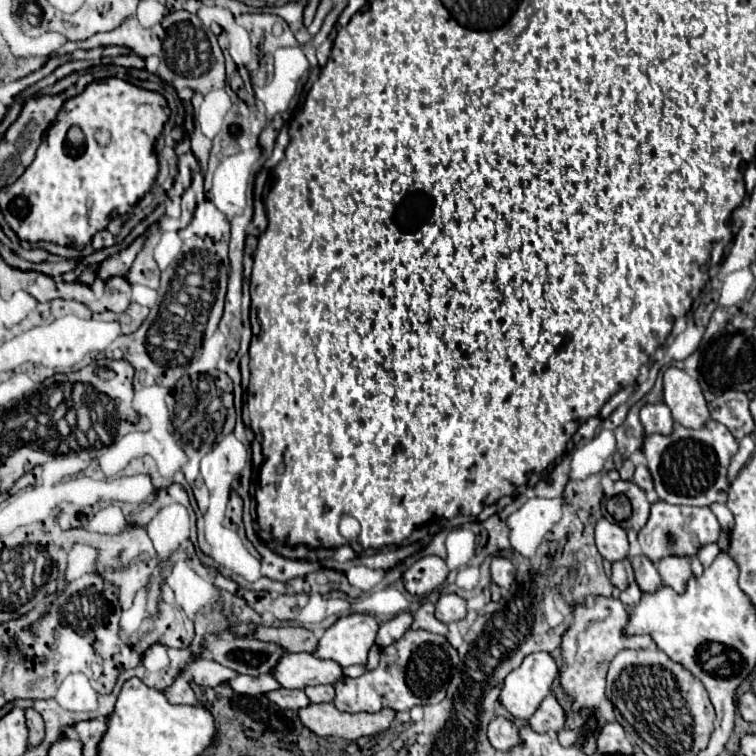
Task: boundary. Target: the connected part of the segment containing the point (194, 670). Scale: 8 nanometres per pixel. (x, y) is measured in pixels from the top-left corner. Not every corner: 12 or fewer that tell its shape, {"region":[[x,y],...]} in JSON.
{"region":[[196,657],[188,663],[192,681],[216,687],[236,677],[232,669]]}

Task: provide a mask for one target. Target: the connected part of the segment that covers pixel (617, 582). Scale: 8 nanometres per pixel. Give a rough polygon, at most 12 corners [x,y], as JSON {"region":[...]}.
{"region":[[628,559],[612,563],[612,583],[624,591],[634,583]]}

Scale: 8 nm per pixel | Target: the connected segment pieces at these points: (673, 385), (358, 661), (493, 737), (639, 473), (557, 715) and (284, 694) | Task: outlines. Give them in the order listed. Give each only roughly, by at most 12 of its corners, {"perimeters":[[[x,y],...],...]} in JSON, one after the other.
{"perimeters":[[[664,371],[664,403],[674,421],[698,429],[710,419],[698,381]],[[346,615],[312,653],[342,667],[364,665],[378,621]],[[496,717],[488,725],[490,745],[508,751],[518,745],[518,727]],[[644,465],[636,467],[632,481],[644,491],[654,489]],[[548,695],[528,725],[538,733],[564,727],[564,711]],[[284,689],[266,693],[282,709],[298,711],[310,699],[304,691]]]}

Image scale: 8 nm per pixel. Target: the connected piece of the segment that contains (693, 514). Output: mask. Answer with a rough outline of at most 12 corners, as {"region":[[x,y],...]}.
{"region":[[656,501],[638,531],[642,553],[658,563],[696,555],[718,541],[710,507]]}

